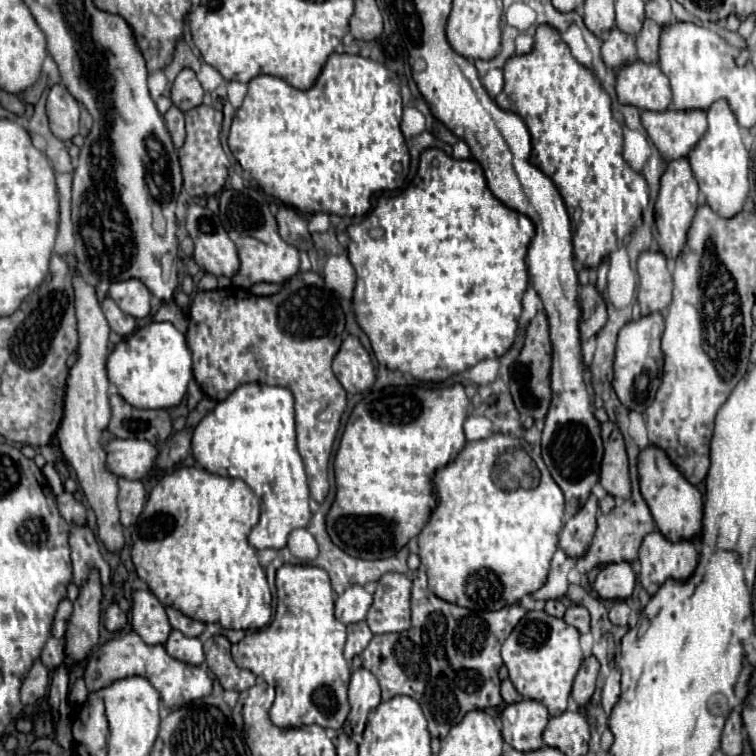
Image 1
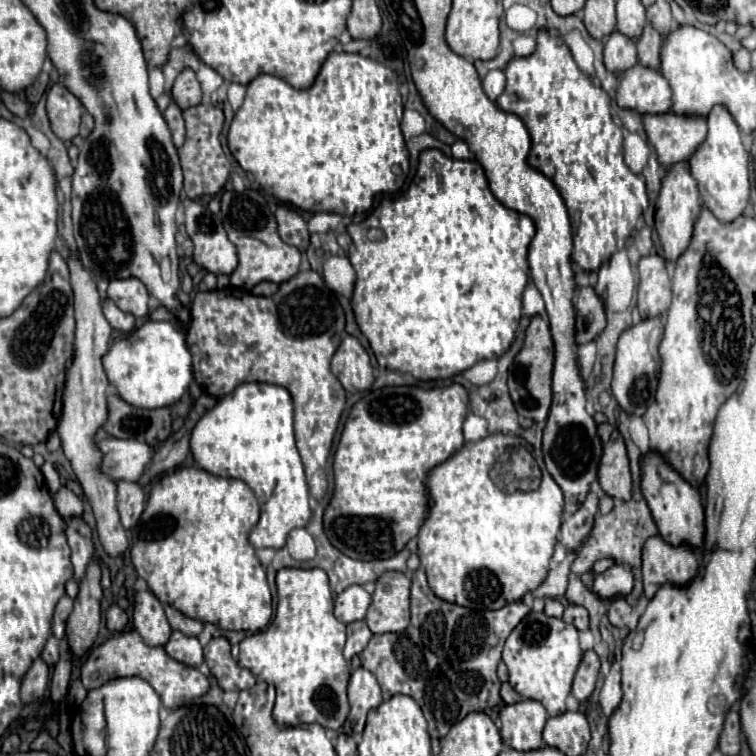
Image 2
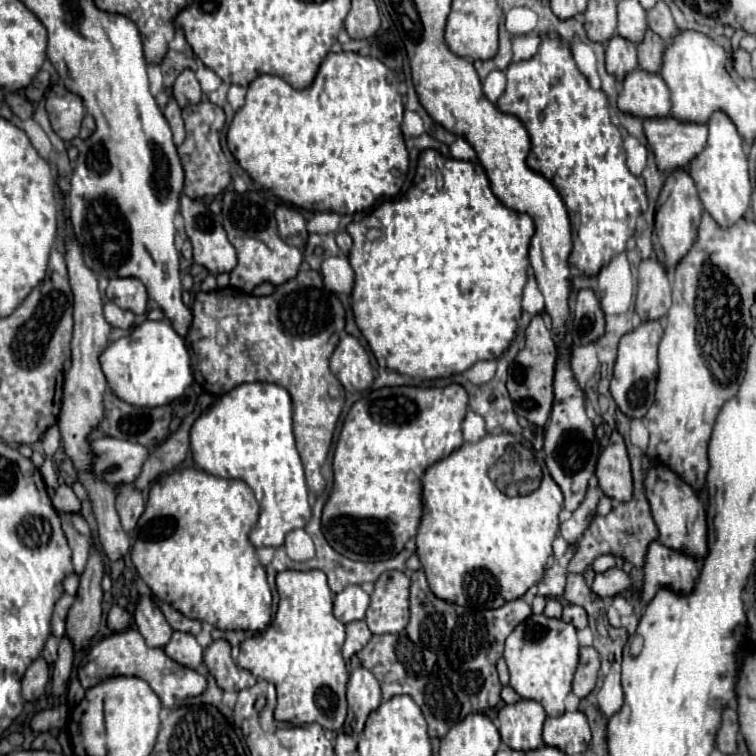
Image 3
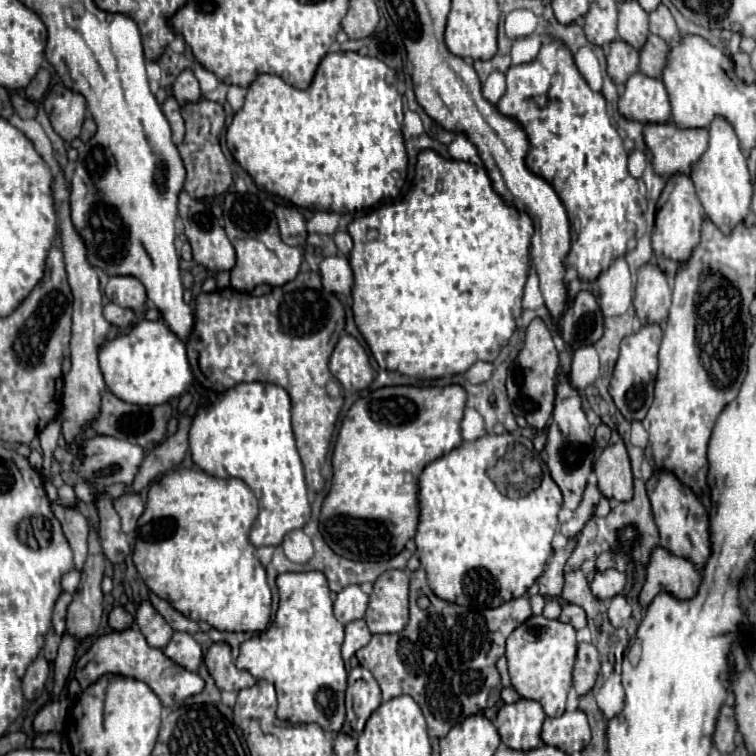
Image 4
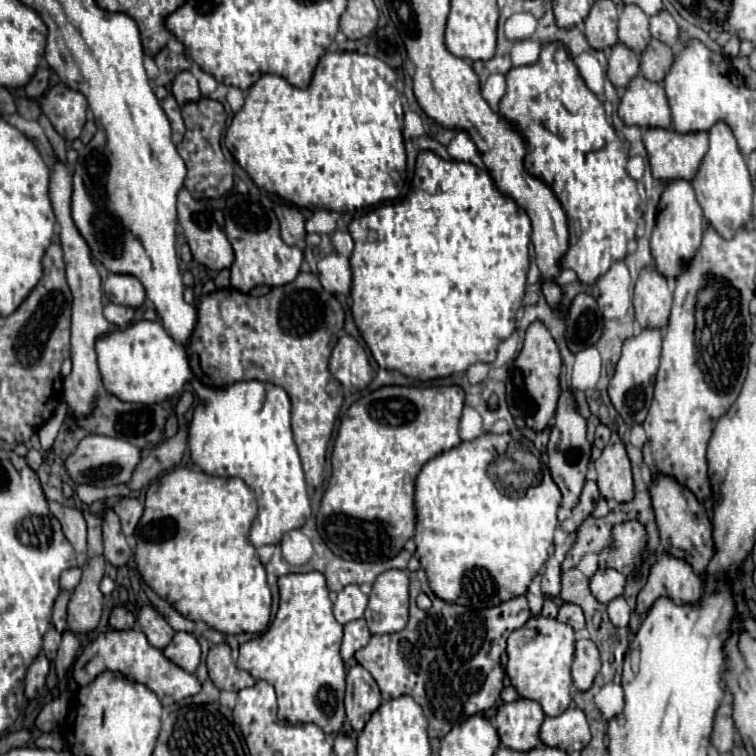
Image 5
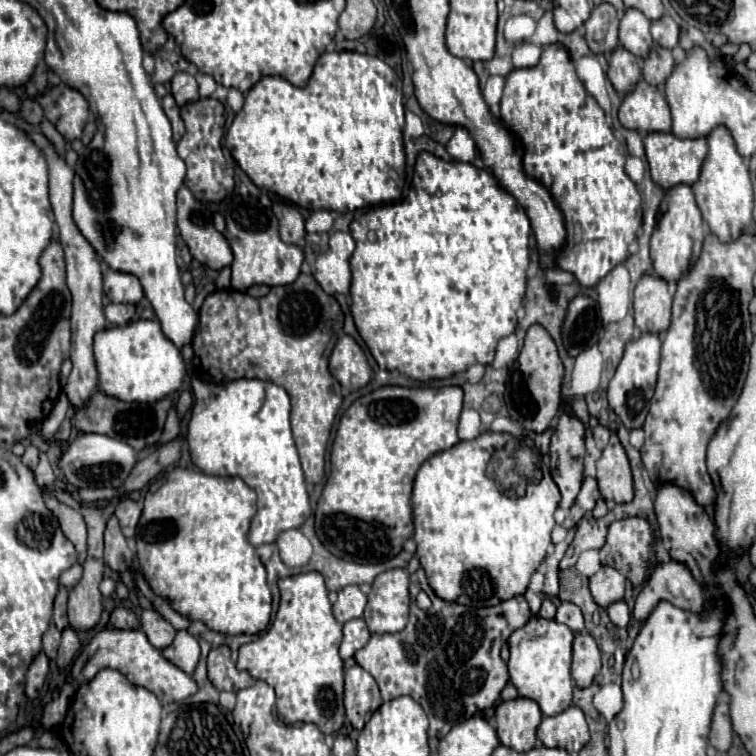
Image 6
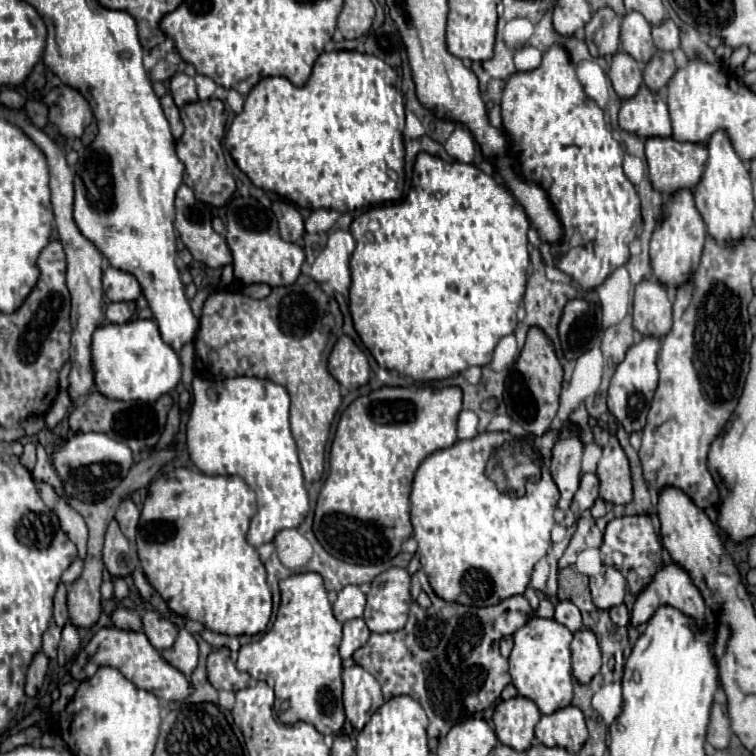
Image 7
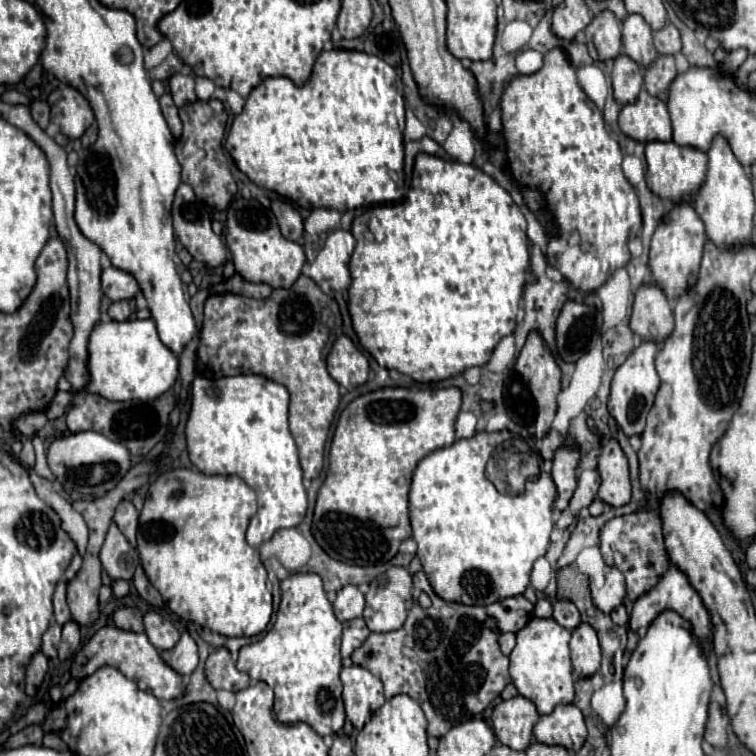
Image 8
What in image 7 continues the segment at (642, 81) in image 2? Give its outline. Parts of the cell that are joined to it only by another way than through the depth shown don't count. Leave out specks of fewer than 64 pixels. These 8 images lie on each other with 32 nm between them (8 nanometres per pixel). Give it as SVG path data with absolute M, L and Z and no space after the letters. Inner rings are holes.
M646 86L638 94L626 100L620 108L620 128L646 140L646 138L670 138L670 114L664 94L652 94Z

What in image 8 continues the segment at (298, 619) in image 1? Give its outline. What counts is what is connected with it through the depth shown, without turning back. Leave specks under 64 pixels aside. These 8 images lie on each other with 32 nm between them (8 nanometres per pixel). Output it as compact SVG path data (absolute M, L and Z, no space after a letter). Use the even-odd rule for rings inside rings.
M292 574L286 580L280 582L282 588L282 602L278 608L276 622L268 634L256 642L248 644L240 650L240 658L236 662L236 668L246 672L254 680L264 680L276 694L274 698L274 712L276 718L284 724L294 722L306 722L316 730L320 736L336 734L344 726L344 704L342 704L342 684L340 684L340 638L342 638L342 622L334 616L332 604L326 598L326 592L322 588L322 580L318 574Z

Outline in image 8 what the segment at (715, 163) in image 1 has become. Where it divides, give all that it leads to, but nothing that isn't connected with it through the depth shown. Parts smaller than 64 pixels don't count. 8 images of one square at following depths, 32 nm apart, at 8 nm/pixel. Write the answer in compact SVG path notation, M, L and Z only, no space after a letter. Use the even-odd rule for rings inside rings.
M716 136L710 150L708 150L708 172L706 180L696 194L694 208L700 216L700 220L706 226L706 238L710 242L716 242L716 246L736 246L744 242L750 242L752 230L754 230L754 194L750 178L746 176L742 164L734 158L728 142L722 136Z

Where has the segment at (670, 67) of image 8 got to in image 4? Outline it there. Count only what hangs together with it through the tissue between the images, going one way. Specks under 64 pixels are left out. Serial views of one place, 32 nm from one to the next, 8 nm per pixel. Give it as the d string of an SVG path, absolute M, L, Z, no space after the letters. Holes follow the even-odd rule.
M650 34L648 42L640 50L640 72L648 74L650 78L662 78L664 66L668 62L668 54L670 54L670 46L662 38Z

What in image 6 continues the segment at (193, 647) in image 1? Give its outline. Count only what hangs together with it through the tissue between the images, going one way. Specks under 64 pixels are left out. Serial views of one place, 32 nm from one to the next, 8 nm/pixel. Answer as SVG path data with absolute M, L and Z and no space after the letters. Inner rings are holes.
M180 630L174 642L162 650L162 656L180 670L184 670L186 674L192 674L200 658L200 646L188 630Z

